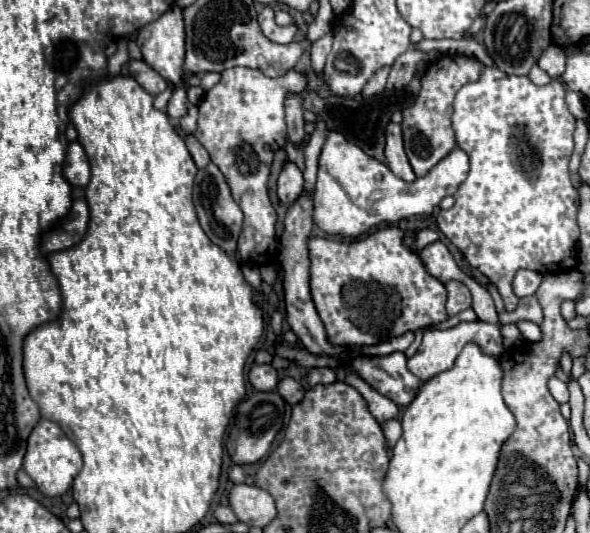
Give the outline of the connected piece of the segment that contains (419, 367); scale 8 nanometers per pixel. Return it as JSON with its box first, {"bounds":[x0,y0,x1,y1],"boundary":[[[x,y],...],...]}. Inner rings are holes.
{"bounds":[407,321,503,381],"boundary":[[[475,321],[475,323],[459,323],[451,329],[435,329],[435,331],[427,331],[423,335],[423,341],[417,349],[417,353],[407,361],[407,367],[409,371],[419,377],[421,381],[427,381],[447,369],[453,367],[457,355],[461,353],[461,349],[467,345],[467,343],[477,343],[481,347],[481,351],[485,355],[491,355],[491,357],[499,357],[503,353],[503,335],[499,331],[497,325],[491,325],[491,323],[485,323],[485,321]]]}

